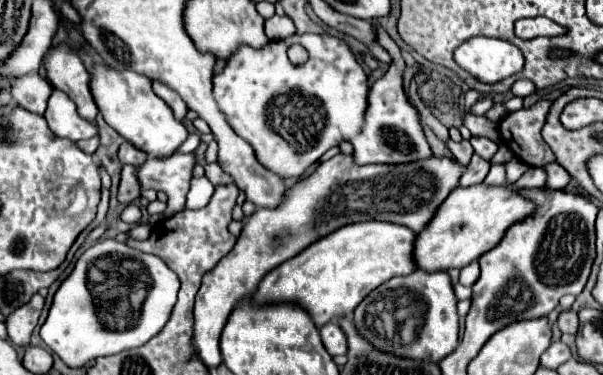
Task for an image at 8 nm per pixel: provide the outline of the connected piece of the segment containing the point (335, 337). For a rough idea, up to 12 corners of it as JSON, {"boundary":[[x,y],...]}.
{"boundary":[[338,322],[320,328],[322,342],[332,356],[348,352],[348,340]]}

